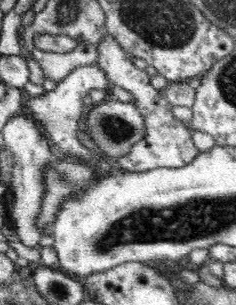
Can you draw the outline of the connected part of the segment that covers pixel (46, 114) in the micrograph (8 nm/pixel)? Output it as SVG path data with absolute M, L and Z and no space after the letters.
M82 65L82 67L76 67L72 73L68 73L62 81L57 82L54 90L47 91L38 97L25 96L22 106L27 115L35 121L44 131L46 137L49 138L54 154L74 157L90 165L96 165L104 171L110 171L108 162L106 163L98 153L88 149L80 139L84 135L84 127L82 127L82 119L86 115L84 99L91 94L91 89L104 89L108 92L111 85L108 76L104 74L104 70L98 65Z

